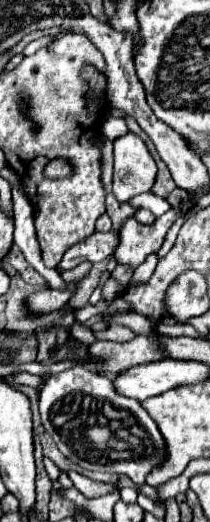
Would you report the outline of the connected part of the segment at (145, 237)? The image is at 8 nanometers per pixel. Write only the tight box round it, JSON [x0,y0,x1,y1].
[115,208,179,268]

